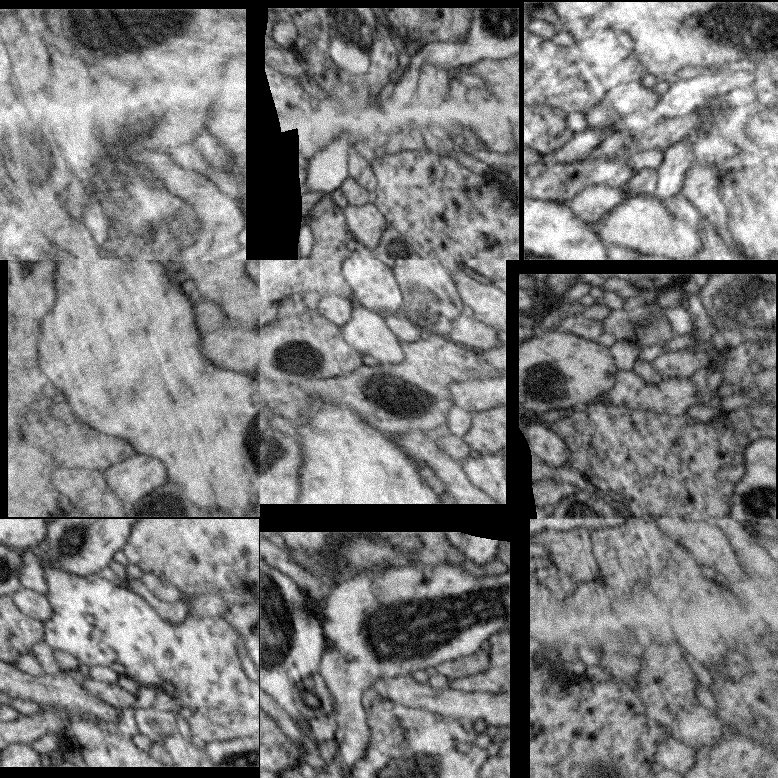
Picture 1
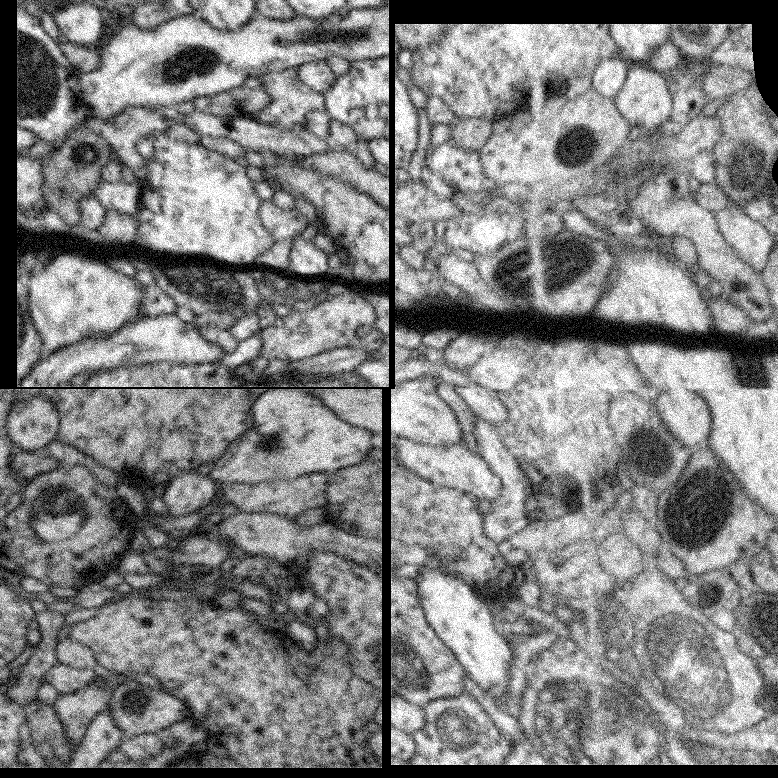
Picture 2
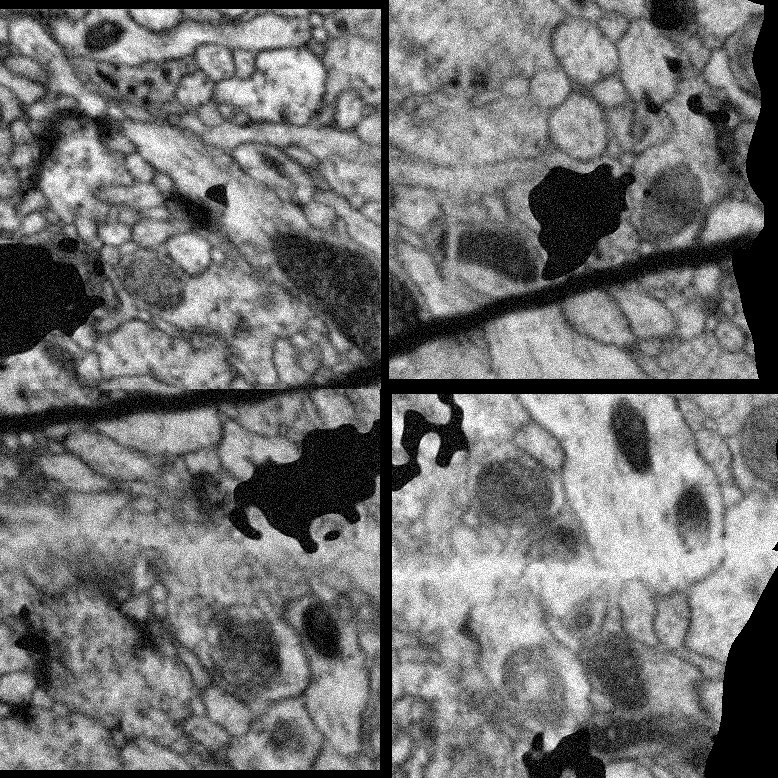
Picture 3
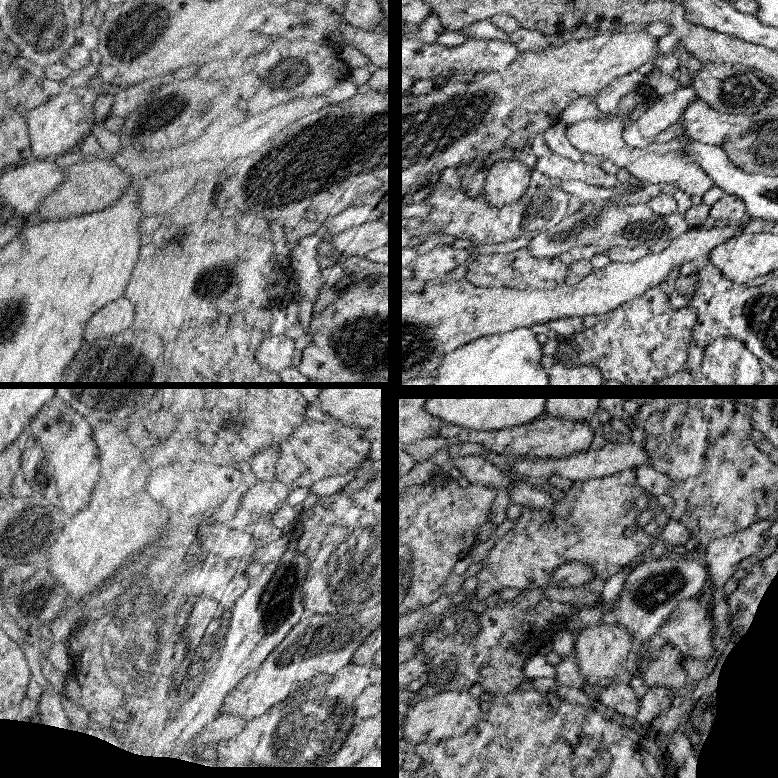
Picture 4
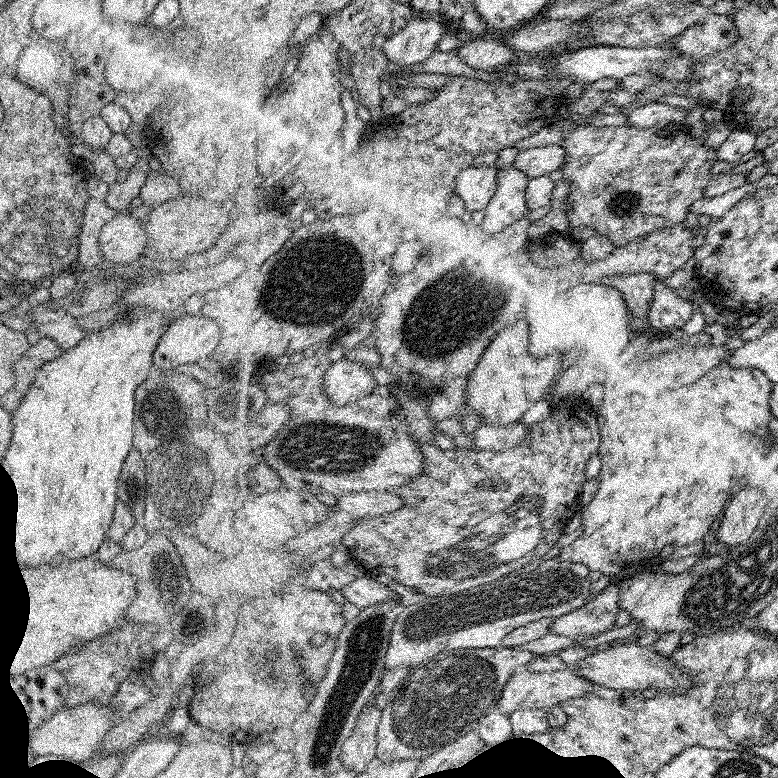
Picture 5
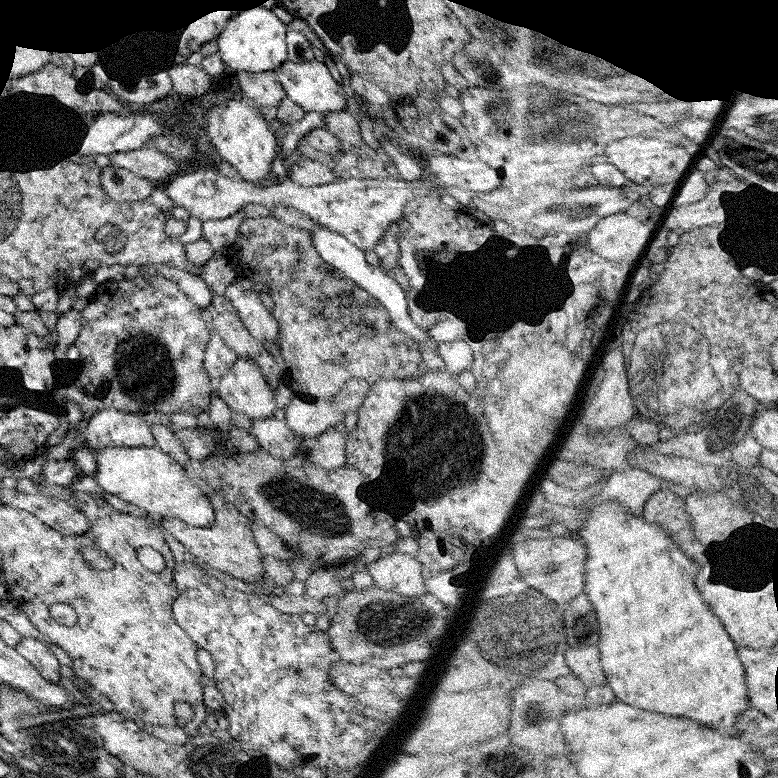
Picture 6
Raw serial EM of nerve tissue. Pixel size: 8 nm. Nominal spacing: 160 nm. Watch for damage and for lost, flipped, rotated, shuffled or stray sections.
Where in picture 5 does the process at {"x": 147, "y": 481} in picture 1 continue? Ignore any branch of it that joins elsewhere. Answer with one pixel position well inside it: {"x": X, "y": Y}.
{"x": 186, "y": 340}

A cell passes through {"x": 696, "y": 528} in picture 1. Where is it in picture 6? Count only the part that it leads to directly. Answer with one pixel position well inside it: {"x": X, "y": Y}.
{"x": 229, "y": 548}

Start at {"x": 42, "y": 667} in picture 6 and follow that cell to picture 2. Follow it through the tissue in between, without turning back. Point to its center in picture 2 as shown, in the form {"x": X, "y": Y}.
{"x": 138, "y": 710}

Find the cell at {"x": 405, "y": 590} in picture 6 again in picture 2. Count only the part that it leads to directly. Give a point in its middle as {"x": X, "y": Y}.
{"x": 483, "y": 399}

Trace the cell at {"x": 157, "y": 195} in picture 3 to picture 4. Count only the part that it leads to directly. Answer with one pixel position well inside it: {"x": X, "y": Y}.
{"x": 666, "y": 164}

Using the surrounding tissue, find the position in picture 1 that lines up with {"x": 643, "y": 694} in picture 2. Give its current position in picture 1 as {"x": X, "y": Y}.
{"x": 81, "y": 242}

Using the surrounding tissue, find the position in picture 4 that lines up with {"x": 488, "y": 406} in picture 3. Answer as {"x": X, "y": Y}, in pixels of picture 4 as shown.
{"x": 149, "y": 297}

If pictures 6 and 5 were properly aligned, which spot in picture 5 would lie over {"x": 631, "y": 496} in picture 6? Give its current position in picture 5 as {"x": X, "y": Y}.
{"x": 85, "y": 342}

